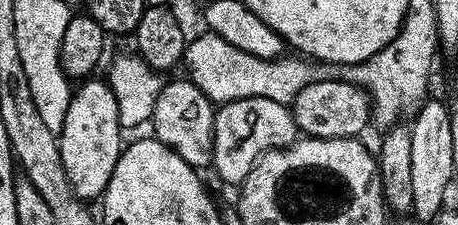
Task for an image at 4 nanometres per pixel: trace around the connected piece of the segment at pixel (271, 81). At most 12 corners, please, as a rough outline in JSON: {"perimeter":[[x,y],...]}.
{"perimeter":[[214,32],[187,46],[187,76],[220,107],[291,106],[335,65],[263,61]]}

